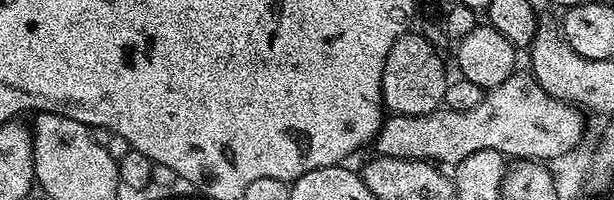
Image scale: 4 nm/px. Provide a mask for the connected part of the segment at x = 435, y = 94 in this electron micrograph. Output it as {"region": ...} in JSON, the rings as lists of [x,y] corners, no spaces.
{"region":[[[405,33],[401,39],[394,41],[394,49],[386,57],[386,65],[382,69],[382,97],[385,108],[397,115],[428,115],[443,104],[444,94],[450,82],[450,75],[444,72],[444,59],[441,52],[430,41],[417,33]]]}

